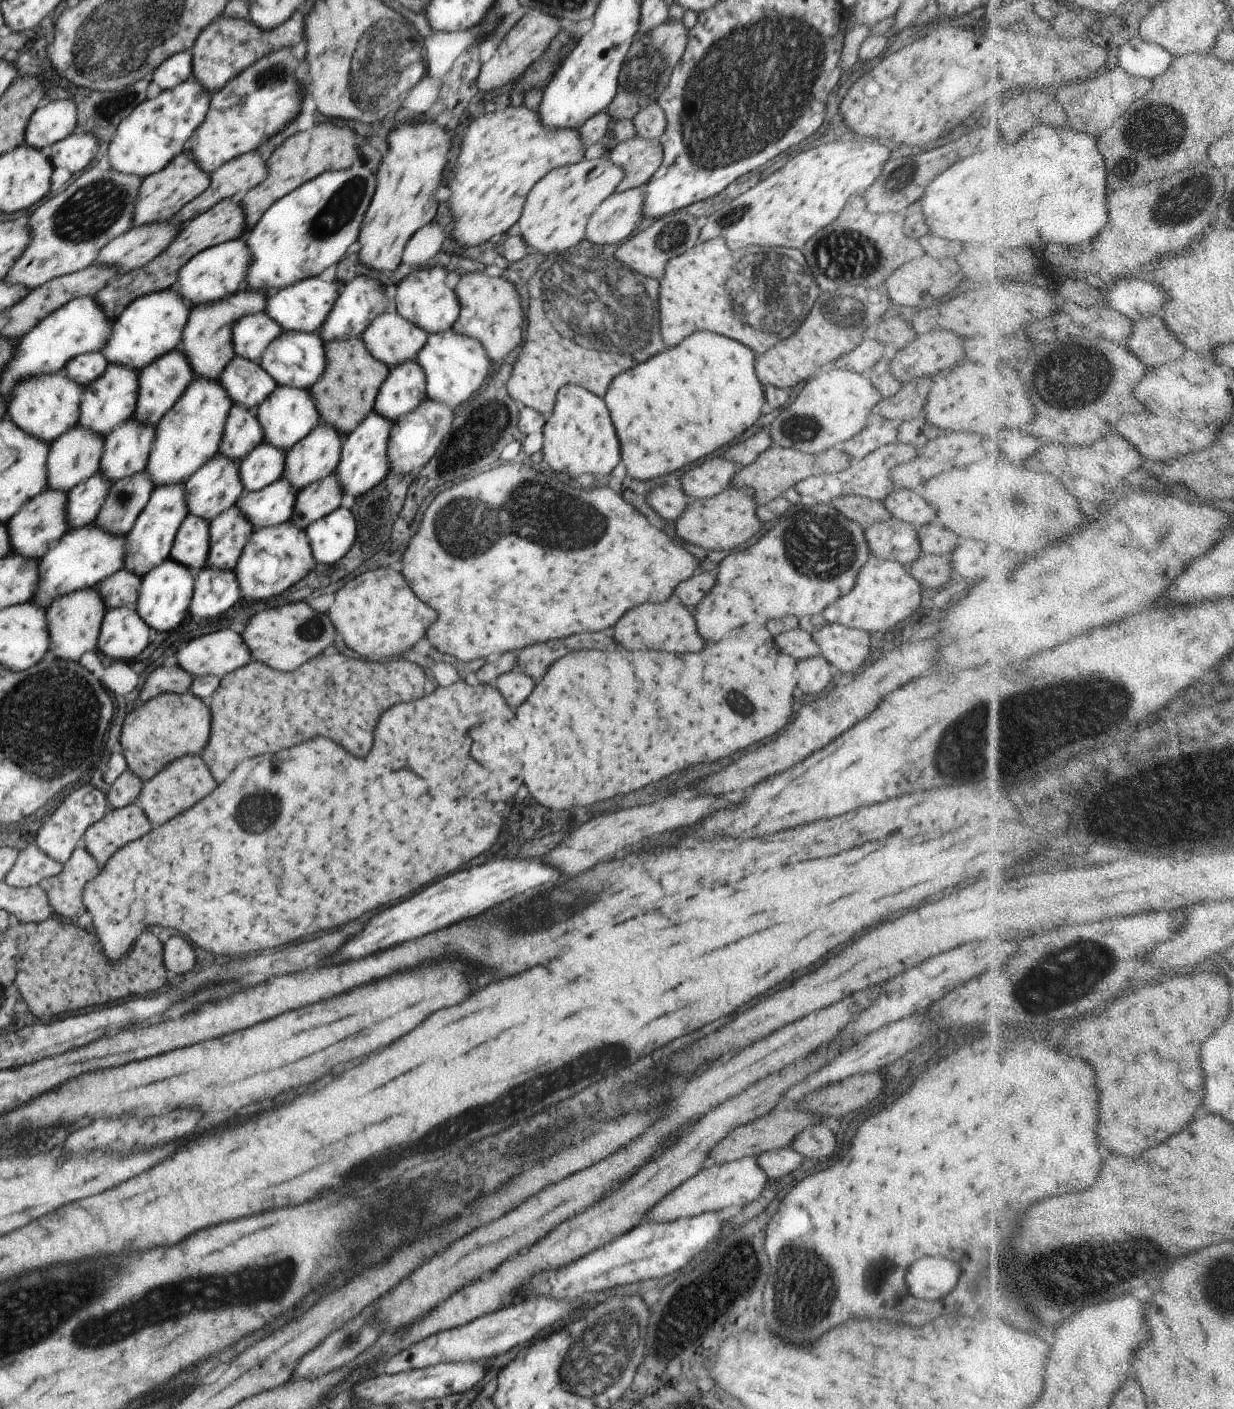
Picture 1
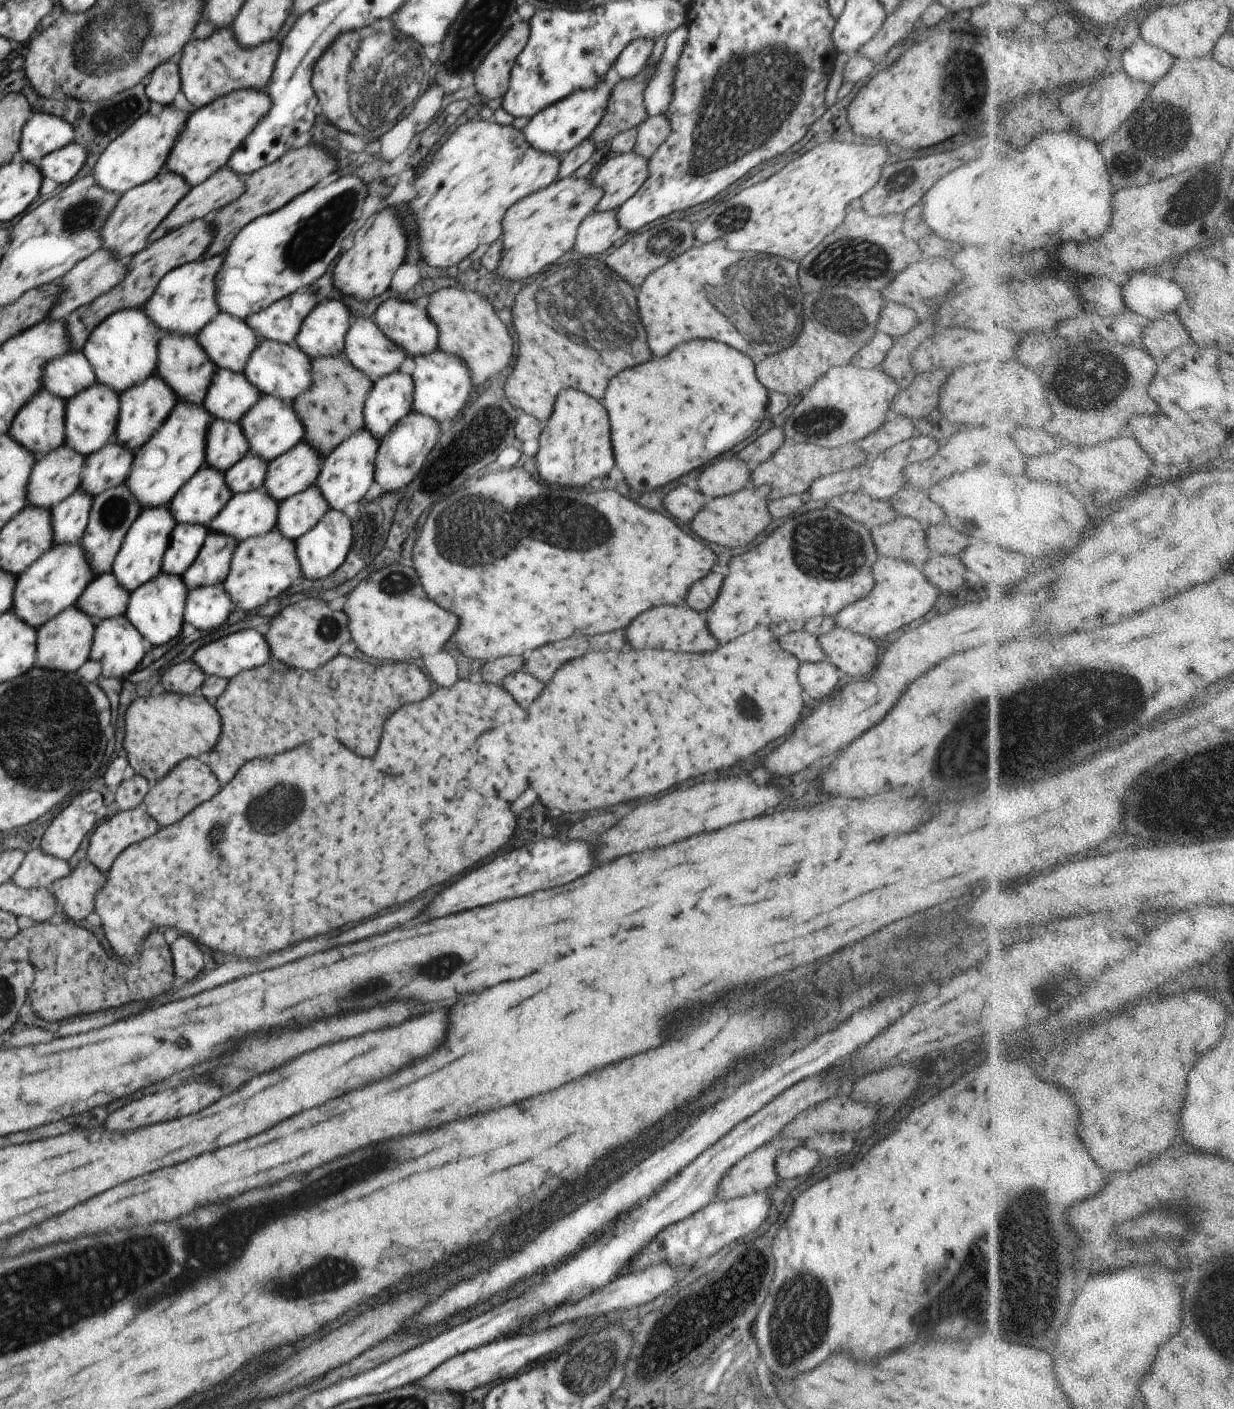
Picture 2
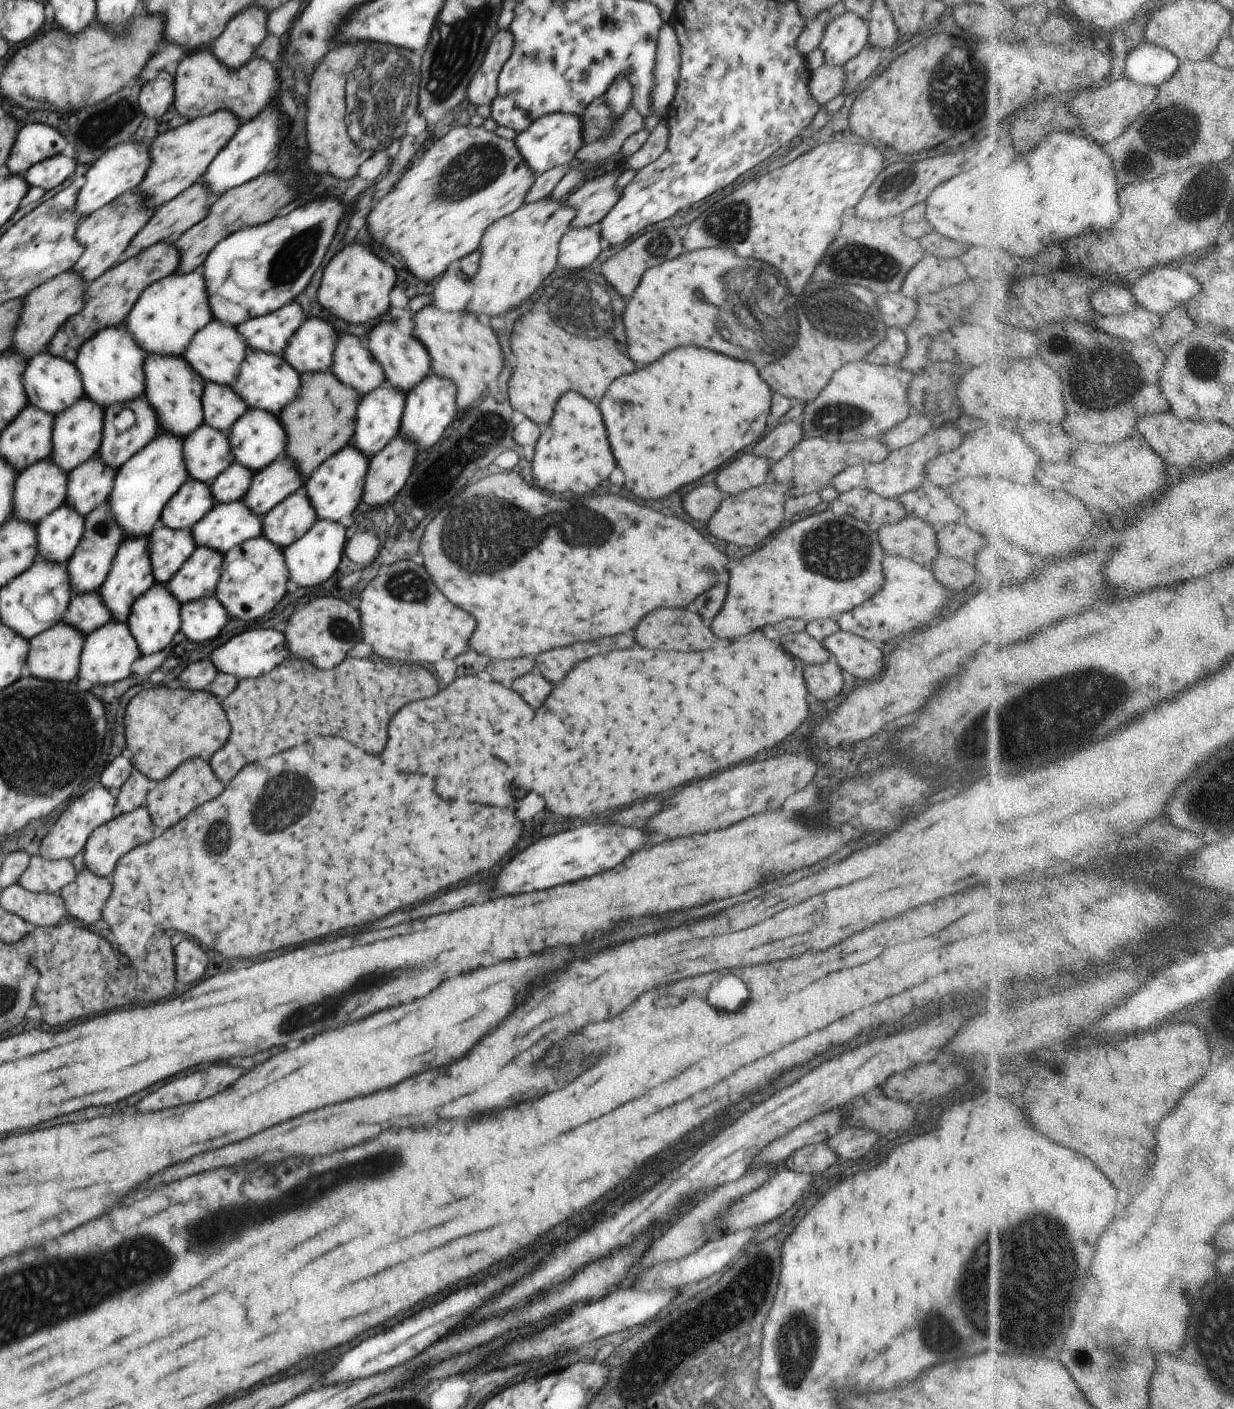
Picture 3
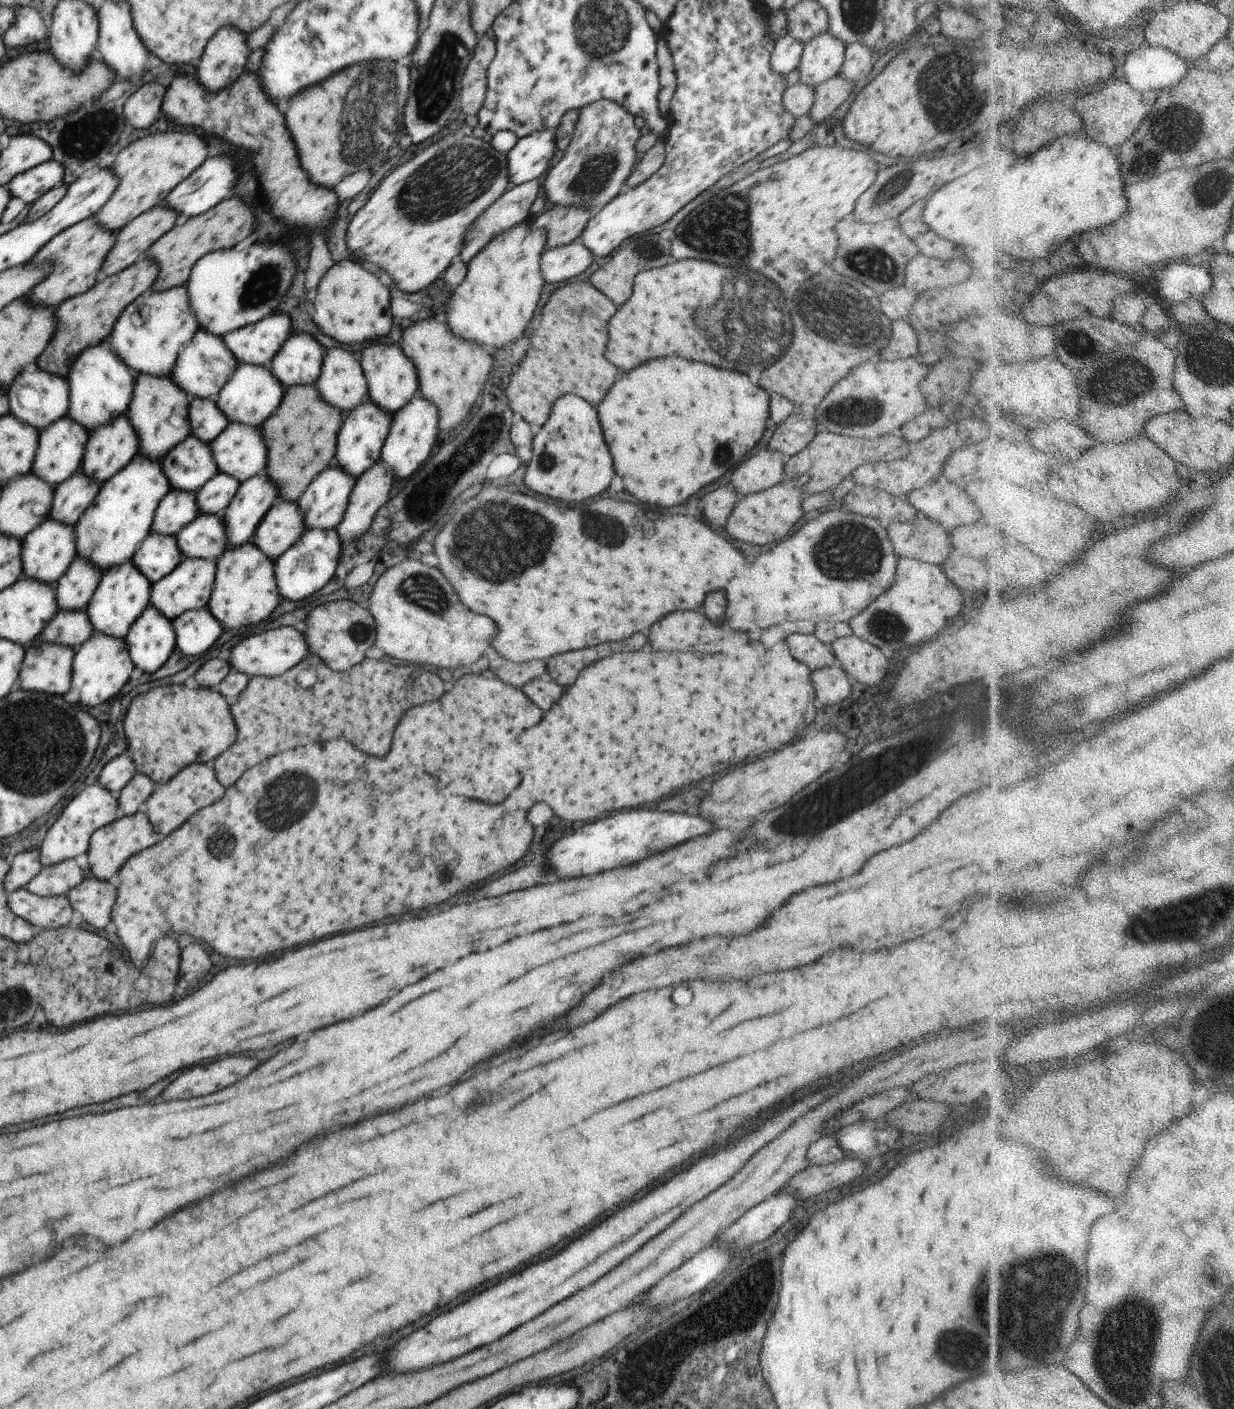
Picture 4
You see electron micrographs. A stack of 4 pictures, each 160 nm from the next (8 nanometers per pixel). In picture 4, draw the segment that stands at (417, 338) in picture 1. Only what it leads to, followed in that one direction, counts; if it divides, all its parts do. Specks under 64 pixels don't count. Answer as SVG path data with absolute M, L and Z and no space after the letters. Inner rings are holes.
M344 348L326 350L319 379L314 384L321 397L344 415L368 396L368 383L361 362Z

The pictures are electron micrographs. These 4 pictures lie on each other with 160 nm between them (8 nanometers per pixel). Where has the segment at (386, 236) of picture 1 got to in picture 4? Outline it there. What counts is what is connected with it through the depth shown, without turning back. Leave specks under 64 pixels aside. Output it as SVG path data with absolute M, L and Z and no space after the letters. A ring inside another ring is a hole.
M342 260L328 269L317 286L313 302L314 322L324 334L340 340L340 344L362 344L366 340L377 341L390 332L394 317L390 308L390 292L384 286L386 279L377 271L376 274L352 260Z

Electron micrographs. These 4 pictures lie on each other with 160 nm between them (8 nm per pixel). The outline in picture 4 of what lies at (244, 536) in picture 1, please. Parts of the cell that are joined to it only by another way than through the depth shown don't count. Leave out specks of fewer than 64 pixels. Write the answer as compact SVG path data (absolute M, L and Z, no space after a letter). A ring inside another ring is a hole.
M186 557L171 573L151 586L150 602L164 616L174 620L183 612L192 609L203 609L209 604L211 592L215 583L217 563L210 559Z

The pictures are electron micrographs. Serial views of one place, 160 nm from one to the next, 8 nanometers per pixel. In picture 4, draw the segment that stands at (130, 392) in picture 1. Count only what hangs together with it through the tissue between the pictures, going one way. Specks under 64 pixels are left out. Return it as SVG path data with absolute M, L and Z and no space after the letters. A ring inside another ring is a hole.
M68 414L41 430L30 473L44 479L52 486L56 486L80 471L86 443L89 440L89 434L86 430L86 427L81 427L80 423L70 419Z

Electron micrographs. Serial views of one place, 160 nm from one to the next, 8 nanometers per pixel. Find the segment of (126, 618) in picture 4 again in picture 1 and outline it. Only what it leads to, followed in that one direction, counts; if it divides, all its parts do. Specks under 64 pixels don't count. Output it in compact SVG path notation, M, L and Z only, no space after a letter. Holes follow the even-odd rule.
M184 482L156 487L126 536L125 568L142 578L155 566L162 564L170 557L178 529L188 515Z

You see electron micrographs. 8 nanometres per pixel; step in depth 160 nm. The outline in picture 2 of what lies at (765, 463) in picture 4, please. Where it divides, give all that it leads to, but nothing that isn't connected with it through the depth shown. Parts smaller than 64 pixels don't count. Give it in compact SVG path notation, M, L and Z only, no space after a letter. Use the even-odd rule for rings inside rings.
M720 458L700 474L698 490L707 499L738 492L750 482L752 469L752 466L739 458Z

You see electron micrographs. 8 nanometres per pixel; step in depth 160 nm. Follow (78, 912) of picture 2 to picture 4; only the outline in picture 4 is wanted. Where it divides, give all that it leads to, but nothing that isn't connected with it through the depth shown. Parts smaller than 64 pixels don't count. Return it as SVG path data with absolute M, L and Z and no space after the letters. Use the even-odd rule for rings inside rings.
M84 878L66 895L73 910L80 912L90 927L102 930L110 922L110 912L117 897L117 888L109 881Z

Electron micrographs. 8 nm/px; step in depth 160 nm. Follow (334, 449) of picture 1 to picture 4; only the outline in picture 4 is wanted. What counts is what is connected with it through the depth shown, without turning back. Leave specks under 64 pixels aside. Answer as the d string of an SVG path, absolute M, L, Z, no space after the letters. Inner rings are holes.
M264 472L245 480L224 510L227 546L248 543L270 507L279 500L279 490Z

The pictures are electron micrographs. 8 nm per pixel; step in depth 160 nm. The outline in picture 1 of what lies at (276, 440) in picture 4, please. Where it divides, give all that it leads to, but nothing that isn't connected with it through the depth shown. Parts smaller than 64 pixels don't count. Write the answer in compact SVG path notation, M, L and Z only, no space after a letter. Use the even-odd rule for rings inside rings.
M360 337L323 341L323 345L327 360L325 371L308 391L315 400L320 422L331 424L346 437L371 414L380 385L391 370L369 353Z

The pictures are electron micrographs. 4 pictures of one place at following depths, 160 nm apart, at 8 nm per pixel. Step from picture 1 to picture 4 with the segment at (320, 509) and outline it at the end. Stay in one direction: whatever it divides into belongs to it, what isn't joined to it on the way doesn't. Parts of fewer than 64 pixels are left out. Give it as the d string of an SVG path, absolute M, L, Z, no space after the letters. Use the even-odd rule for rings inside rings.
M279 499L264 515L253 536L253 542L266 556L275 561L306 530L305 518L299 504Z

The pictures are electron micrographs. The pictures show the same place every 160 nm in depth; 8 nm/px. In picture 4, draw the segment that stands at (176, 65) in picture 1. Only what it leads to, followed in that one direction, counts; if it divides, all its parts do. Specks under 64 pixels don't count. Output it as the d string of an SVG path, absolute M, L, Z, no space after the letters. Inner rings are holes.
M152 81L138 84L123 106L126 120L136 128L149 128L162 115L162 101L167 91L164 85Z

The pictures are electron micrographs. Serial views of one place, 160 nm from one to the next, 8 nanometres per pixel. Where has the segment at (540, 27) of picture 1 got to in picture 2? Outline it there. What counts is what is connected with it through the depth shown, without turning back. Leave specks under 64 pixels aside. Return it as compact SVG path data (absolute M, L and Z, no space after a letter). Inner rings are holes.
M528 21L511 25L475 72L475 87L478 94L488 100L503 98L509 87L512 67L527 45L529 36Z

